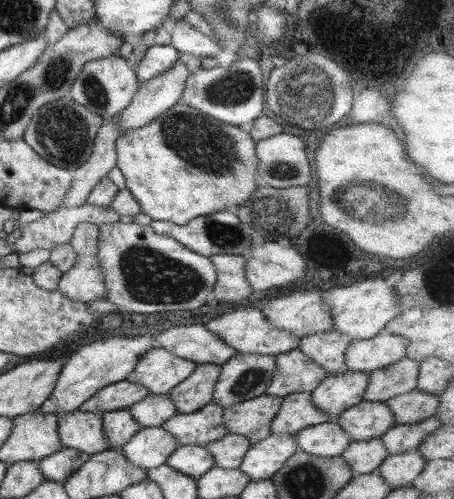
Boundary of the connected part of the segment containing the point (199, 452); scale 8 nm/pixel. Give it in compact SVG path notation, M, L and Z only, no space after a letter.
M179 445L169 455L165 464L194 479L201 477L214 466L213 456L205 450L204 446L198 445Z

